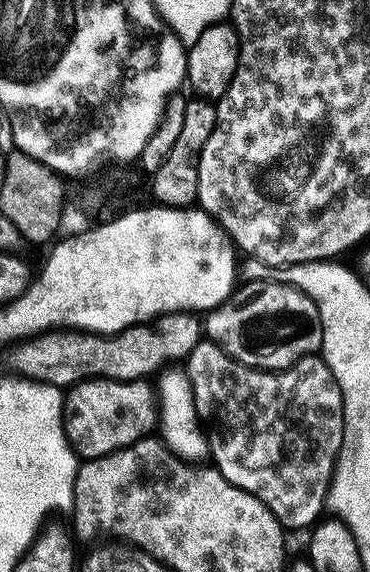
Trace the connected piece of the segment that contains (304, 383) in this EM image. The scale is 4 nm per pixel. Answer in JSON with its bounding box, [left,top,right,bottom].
[187,339,345,530]

